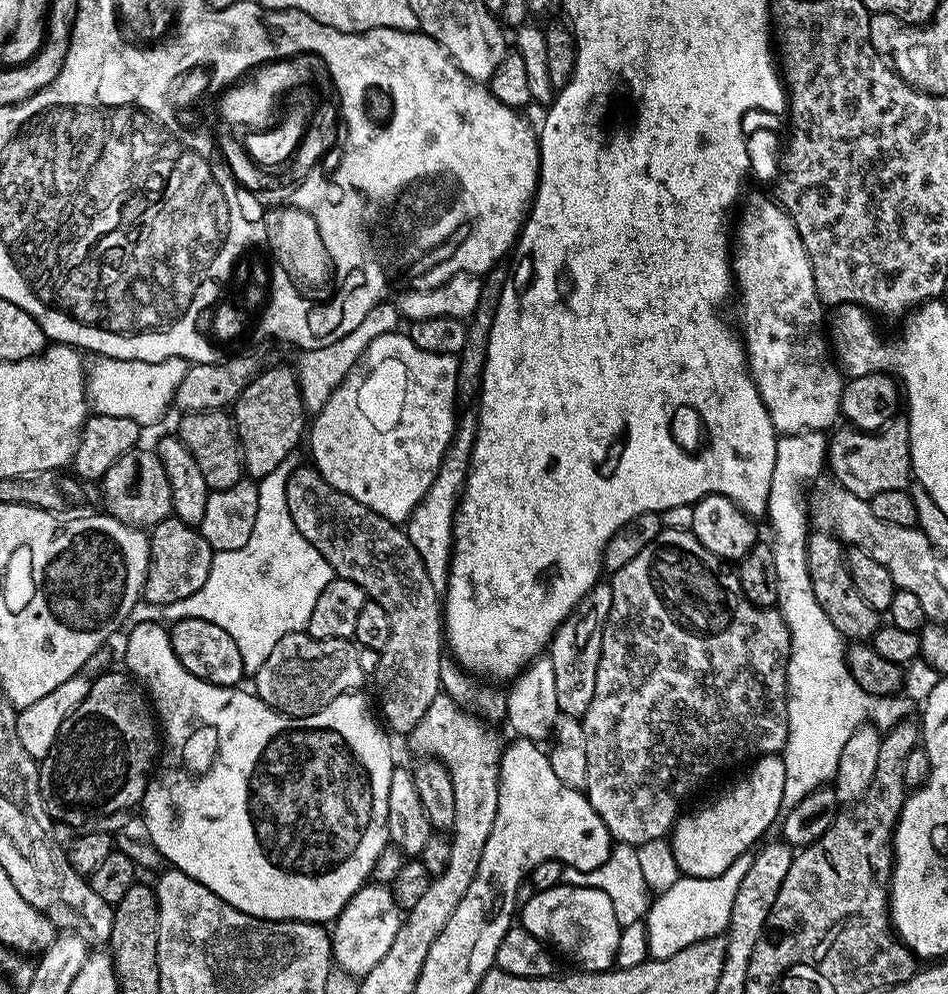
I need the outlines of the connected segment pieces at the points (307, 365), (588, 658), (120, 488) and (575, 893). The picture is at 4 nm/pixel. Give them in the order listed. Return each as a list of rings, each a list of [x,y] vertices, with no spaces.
[[[381,301],[380,305],[370,312],[363,319],[360,326],[356,327],[348,335],[344,335],[338,342],[331,343],[330,346],[307,349],[296,365],[297,380],[300,386],[300,393],[303,396],[305,409],[312,414],[320,412],[322,406],[330,398],[330,394],[344,381],[345,377],[353,371],[361,361],[365,349],[374,338],[381,337],[382,334],[395,331],[397,327],[398,314],[395,307],[388,304],[389,301]]]
[[[598,582],[578,602],[567,620],[552,637],[550,655],[554,662],[554,683],[558,693],[558,706],[562,716],[582,718],[590,710],[594,686],[598,683],[598,662],[602,654],[604,624],[612,614],[612,585]]]
[[[144,446],[132,448],[98,481],[100,492],[104,495],[103,511],[118,522],[129,524],[131,528],[151,530],[155,524],[172,516],[172,499],[170,498],[170,478],[162,470],[162,462],[155,451],[144,449]]]
[[[557,886],[550,890],[535,892],[530,902],[525,904],[523,911],[528,914],[528,921],[523,921],[522,926],[530,934],[534,934],[539,940],[549,945],[557,944],[560,948],[576,948],[576,960],[585,972],[604,972],[613,967],[616,962],[616,951],[620,941],[620,923],[614,914],[614,902],[602,894],[602,890],[593,888],[578,888],[575,886]]]

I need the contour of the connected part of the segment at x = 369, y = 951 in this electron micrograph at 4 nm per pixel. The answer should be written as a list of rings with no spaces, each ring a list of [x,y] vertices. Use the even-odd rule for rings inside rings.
[[[375,882],[365,884],[333,923],[330,935],[335,965],[348,975],[363,978],[390,950],[390,945],[401,928],[403,917],[402,909],[389,885]]]

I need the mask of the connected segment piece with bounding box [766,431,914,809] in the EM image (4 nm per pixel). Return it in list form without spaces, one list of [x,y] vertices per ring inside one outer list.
[[[823,431],[799,432],[789,436],[781,435],[776,442],[774,458],[774,474],[770,478],[770,498],[768,499],[768,515],[766,523],[772,527],[770,543],[774,554],[774,567],[778,574],[778,611],[780,617],[788,623],[792,649],[788,655],[788,737],[784,743],[782,759],[786,766],[786,790],[782,794],[784,808],[798,806],[806,794],[816,788],[823,788],[835,777],[838,770],[838,758],[842,754],[842,746],[869,719],[872,704],[876,704],[874,723],[877,728],[887,730],[893,728],[900,720],[909,719],[913,715],[913,701],[904,694],[893,694],[889,697],[877,696],[875,700],[854,682],[848,669],[846,659],[846,641],[838,630],[834,630],[834,622],[826,618],[826,610],[818,606],[818,598],[814,598],[814,590],[810,582],[810,570],[806,566],[806,550],[810,531],[810,516],[806,509],[806,500],[800,497],[800,487],[808,484],[820,471],[825,471],[828,458],[829,437]]]

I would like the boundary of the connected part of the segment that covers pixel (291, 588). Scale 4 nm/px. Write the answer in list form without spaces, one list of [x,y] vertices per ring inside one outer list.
[[[291,456],[283,460],[274,471],[259,481],[258,518],[254,522],[250,541],[241,550],[233,552],[218,552],[211,558],[212,565],[208,568],[204,580],[191,589],[186,598],[173,604],[137,604],[135,615],[140,620],[155,620],[157,622],[175,622],[192,618],[202,618],[206,622],[214,622],[214,626],[222,626],[230,638],[234,638],[234,646],[238,646],[238,654],[242,654],[245,673],[255,674],[270,658],[270,650],[286,638],[286,634],[305,631],[306,622],[310,618],[310,610],[314,610],[314,602],[318,602],[318,594],[326,590],[326,586],[334,578],[332,568],[327,564],[322,554],[298,532],[286,502],[286,484],[290,474],[299,466],[297,457]]]

